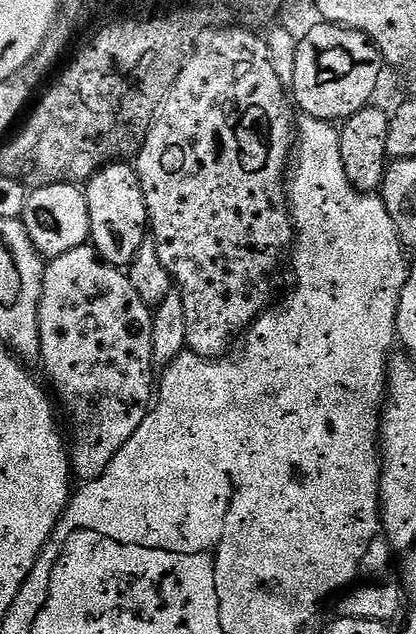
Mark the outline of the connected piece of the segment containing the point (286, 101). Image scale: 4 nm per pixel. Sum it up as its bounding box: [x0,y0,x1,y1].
[136,27,296,359]

